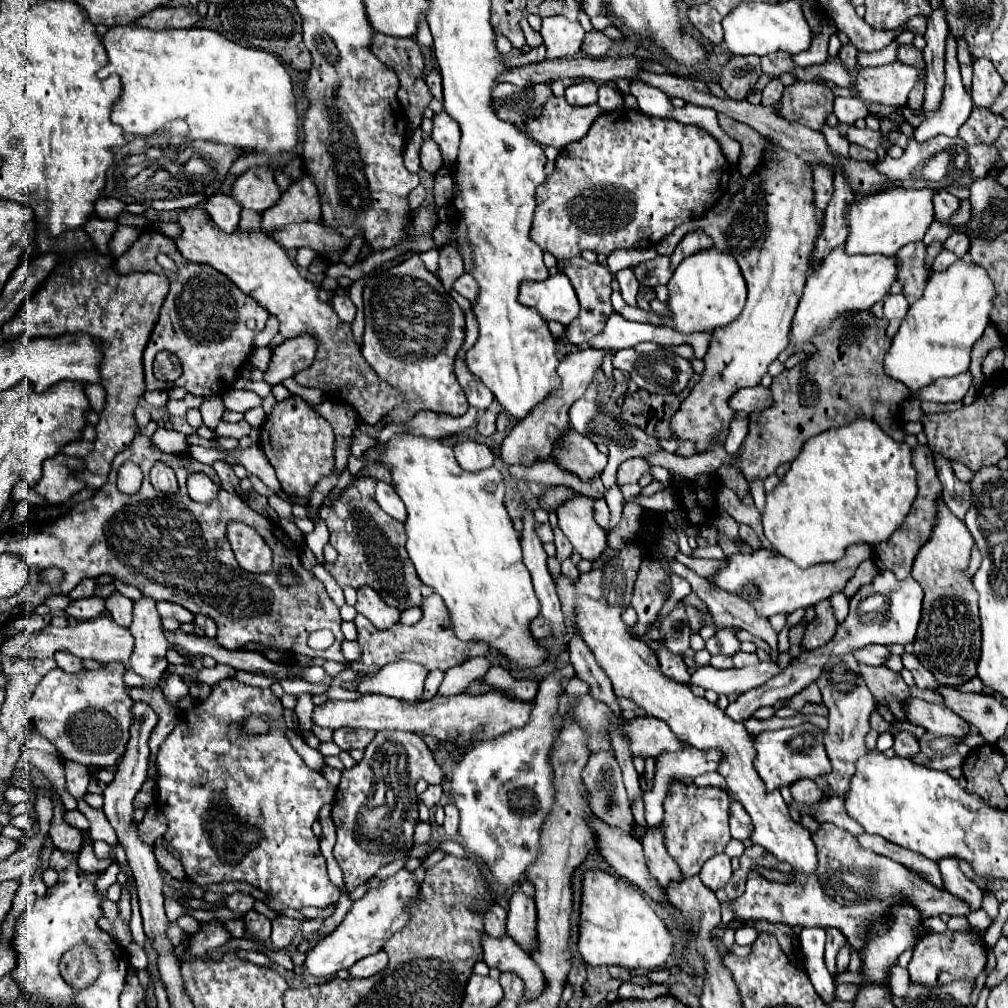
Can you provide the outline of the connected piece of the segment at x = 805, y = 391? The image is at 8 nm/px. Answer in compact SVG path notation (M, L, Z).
M861 310L861 312L845 312L843 316L835 318L827 330L819 330L811 340L813 346L817 348L817 352L811 354L807 360L803 360L793 370L789 370L789 372L785 370L783 374L773 378L773 384L771 384L773 404L769 408L765 408L761 412L753 412L749 416L749 434L745 436L745 440L739 448L739 452L741 452L739 460L731 462L731 466L737 466L749 482L755 478L767 478L769 474L773 474L777 470L777 466L781 462L793 460L809 438L813 438L825 430L831 430L831 428L847 426L857 418L875 420L885 434L889 434L897 442L903 442L907 434L905 434L897 414L899 414L899 404L905 398L909 398L909 390L883 372L883 356L891 344L891 340L887 338L887 332L885 332L887 324L889 324L887 318L877 318L869 310Z

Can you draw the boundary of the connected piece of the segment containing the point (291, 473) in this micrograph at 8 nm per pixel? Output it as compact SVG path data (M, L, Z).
M291 396L283 402L277 402L271 416L261 428L259 446L269 458L269 464L275 468L277 480L287 494L311 496L315 484L335 470L335 434L331 424L305 400Z

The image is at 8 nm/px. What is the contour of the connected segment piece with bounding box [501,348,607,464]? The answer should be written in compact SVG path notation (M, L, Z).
M587 348L587 350L579 350L575 354L569 354L557 368L557 374L561 378L561 386L557 390L553 390L543 402L539 402L531 414L527 414L525 418L517 420L517 424L511 428L511 432L507 434L507 438L503 440L503 460L507 464L521 464L521 454L525 454L527 448L537 452L539 460L547 460L553 448L555 438L559 438L567 428L569 428L569 416L567 410L569 406L581 398L581 394L585 392L585 388L589 386L589 382L593 382L593 374L601 368L603 358L607 352L603 350L595 350L595 348Z

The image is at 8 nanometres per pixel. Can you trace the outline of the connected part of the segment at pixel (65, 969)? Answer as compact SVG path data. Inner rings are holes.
M79 944L63 954L59 962L59 970L67 984L71 984L75 990L83 990L97 980L101 972L101 964L87 944L85 946Z

